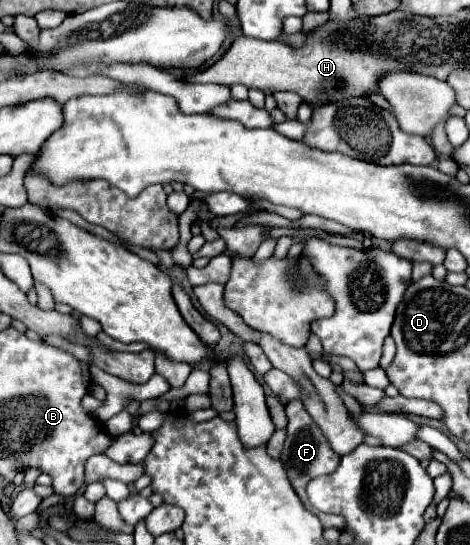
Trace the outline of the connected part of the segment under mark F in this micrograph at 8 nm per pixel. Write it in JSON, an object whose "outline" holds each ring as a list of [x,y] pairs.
{"outline":[[[290,401],[286,405],[286,417],[288,417],[288,437],[286,437],[286,445],[284,445],[284,451],[282,451],[282,463],[288,471],[288,479],[294,487],[294,491],[298,493],[300,501],[304,503],[304,507],[312,507],[308,503],[308,497],[306,497],[306,485],[308,481],[312,481],[314,477],[320,477],[320,475],[328,475],[332,473],[336,467],[338,467],[338,461],[340,457],[330,449],[328,441],[324,439],[324,435],[320,433],[320,427],[312,421],[312,417],[308,415],[308,411],[304,409],[304,405],[300,401]]]}

